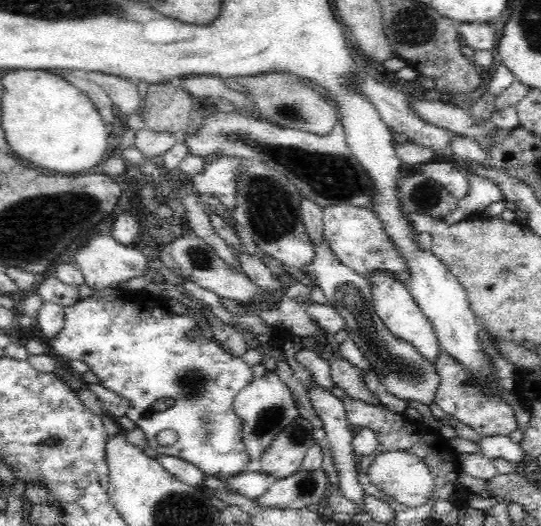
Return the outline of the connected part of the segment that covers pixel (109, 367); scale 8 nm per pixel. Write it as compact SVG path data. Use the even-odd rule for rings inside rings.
M140 291L139 296L136 295L135 299L130 300L129 297L122 295L122 301L117 303L115 301L97 301L95 299L84 299L72 305L71 307L66 307L65 311L65 321L63 329L60 331L59 336L55 340L47 341L47 348L53 355L60 355L60 357L66 357L67 359L74 359L86 363L90 366L90 370L94 375L99 379L99 384L107 387L110 391L116 393L116 395L121 398L127 399L130 402L130 408L126 413L128 419L131 419L136 424L136 427L142 429L145 433L145 443L146 445L154 448L159 454L164 455L173 455L183 459L184 461L189 461L193 463L198 469L202 470L205 475L210 477L216 477L221 481L232 480L238 475L243 475L249 468L251 468L251 454L248 453L247 446L243 442L243 433L242 433L242 420L236 415L233 409L233 401L238 393L245 385L248 385L249 381L252 381L254 377L252 374L252 368L248 365L241 357L233 356L231 353L228 353L220 345L212 343L208 339L203 338L197 340L187 340L185 339L185 332L189 330L200 330L198 323L188 315L184 313L182 316L177 314L172 314L168 306L158 299L147 298L144 291ZM160 398L164 399L174 399L174 405L166 411L154 411L152 409L153 404L156 403ZM162 429L172 429L178 434L177 441L170 446L162 446L156 441L156 435L162 431Z

